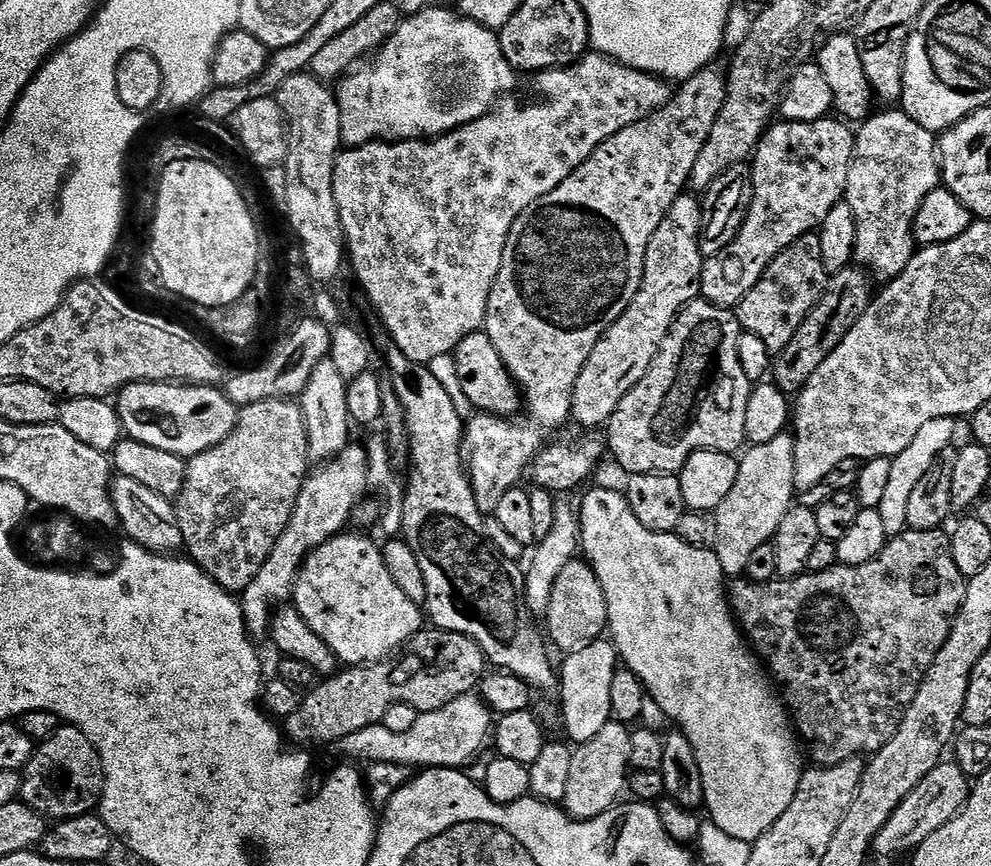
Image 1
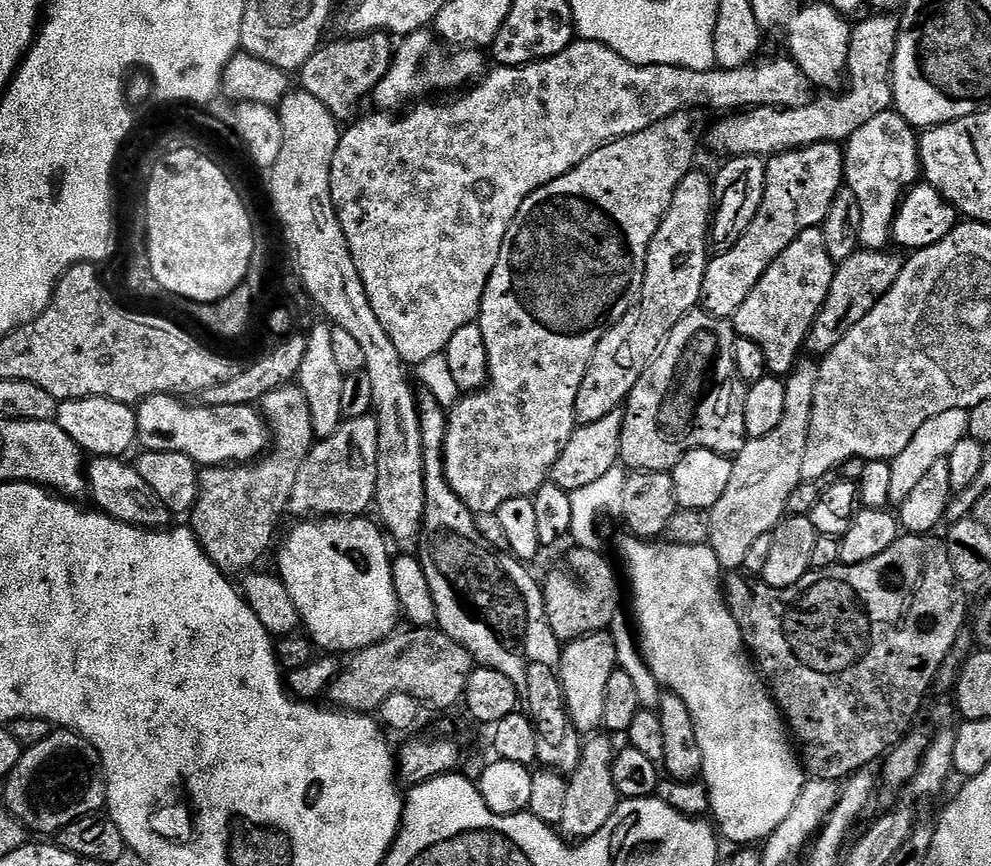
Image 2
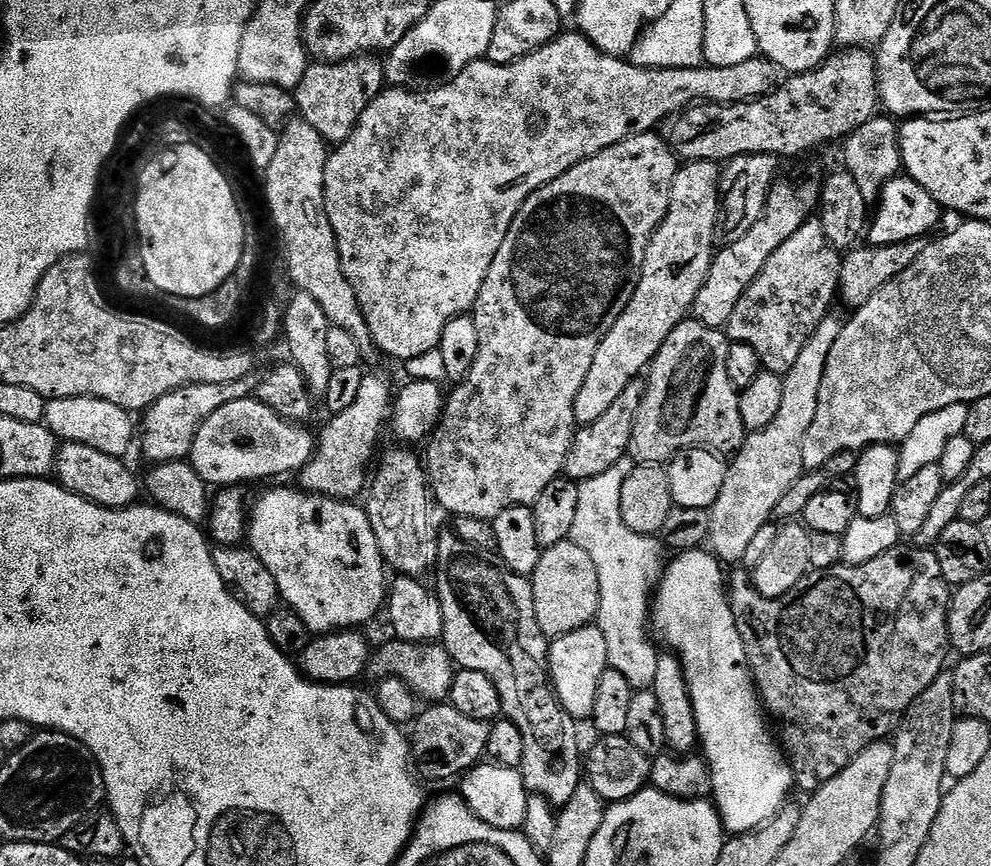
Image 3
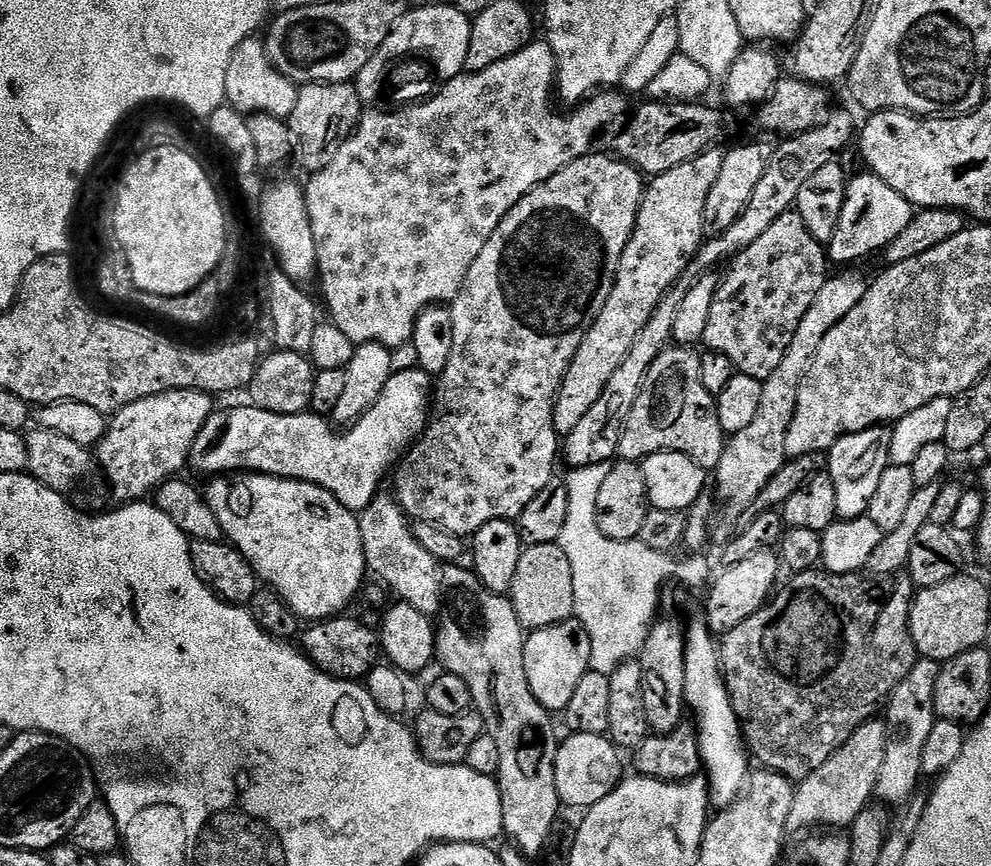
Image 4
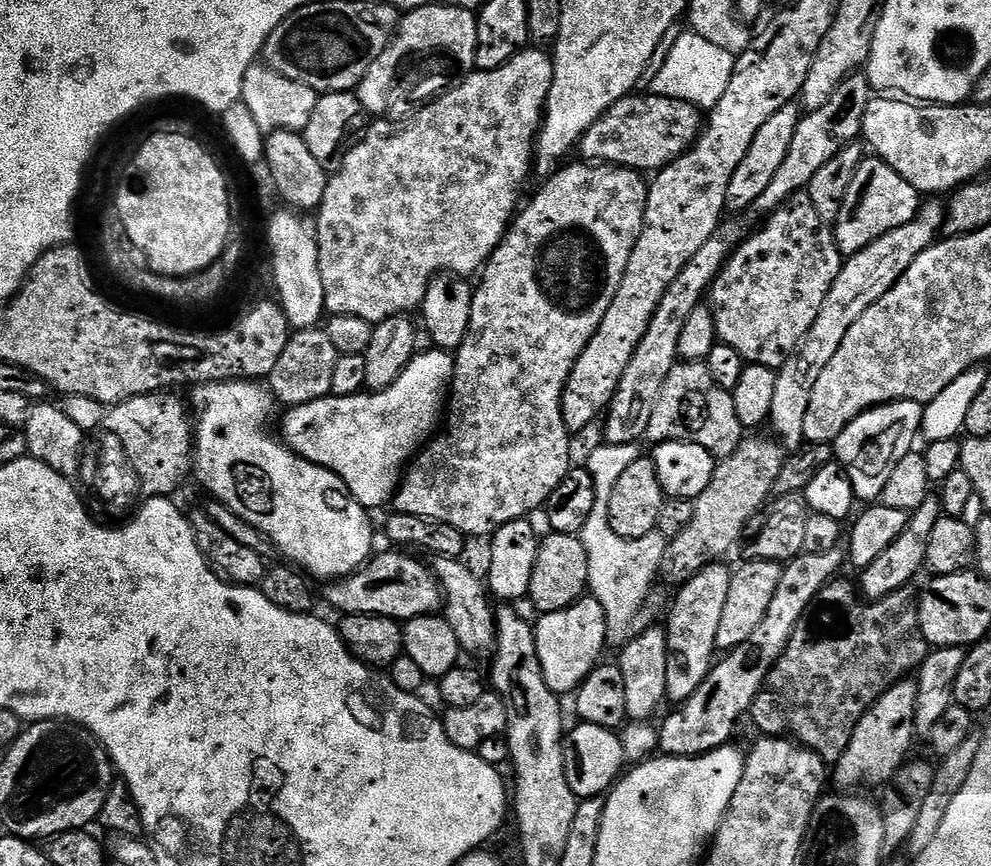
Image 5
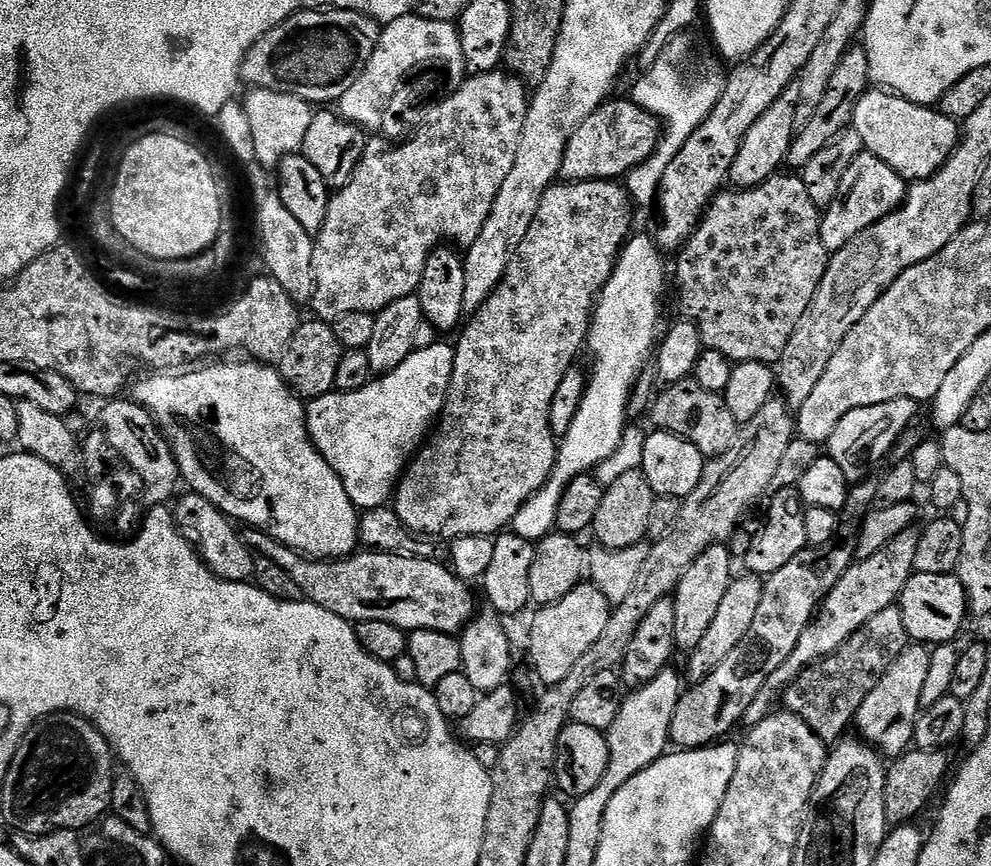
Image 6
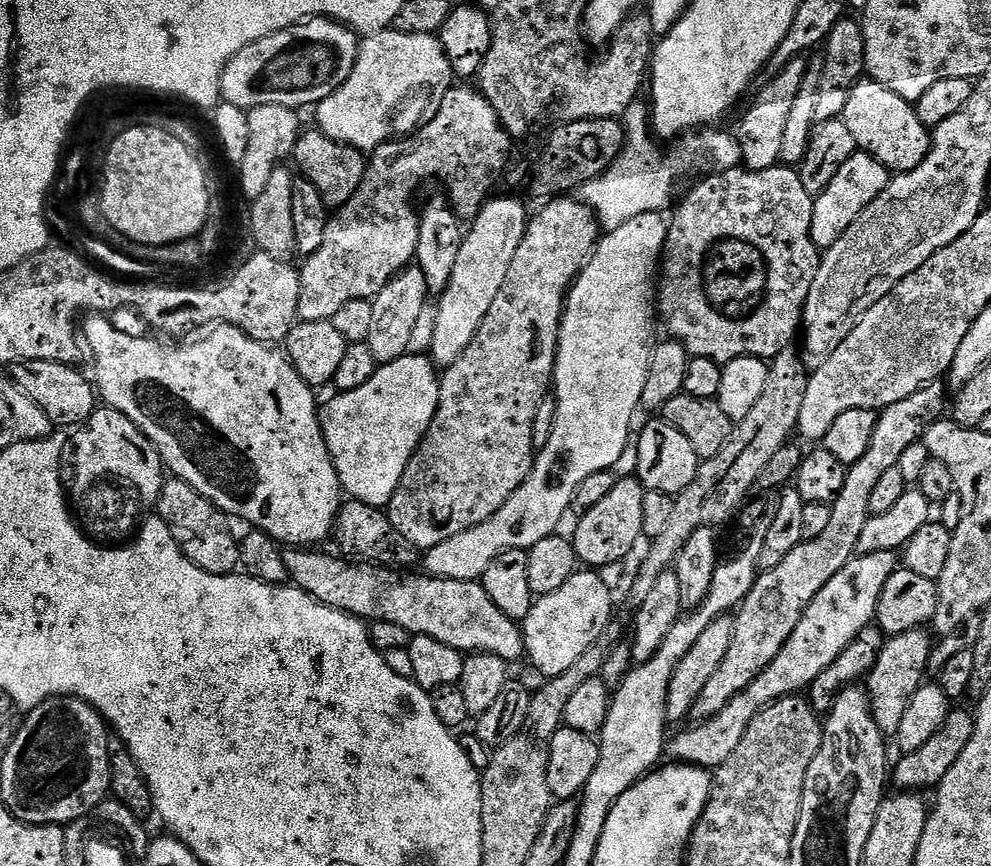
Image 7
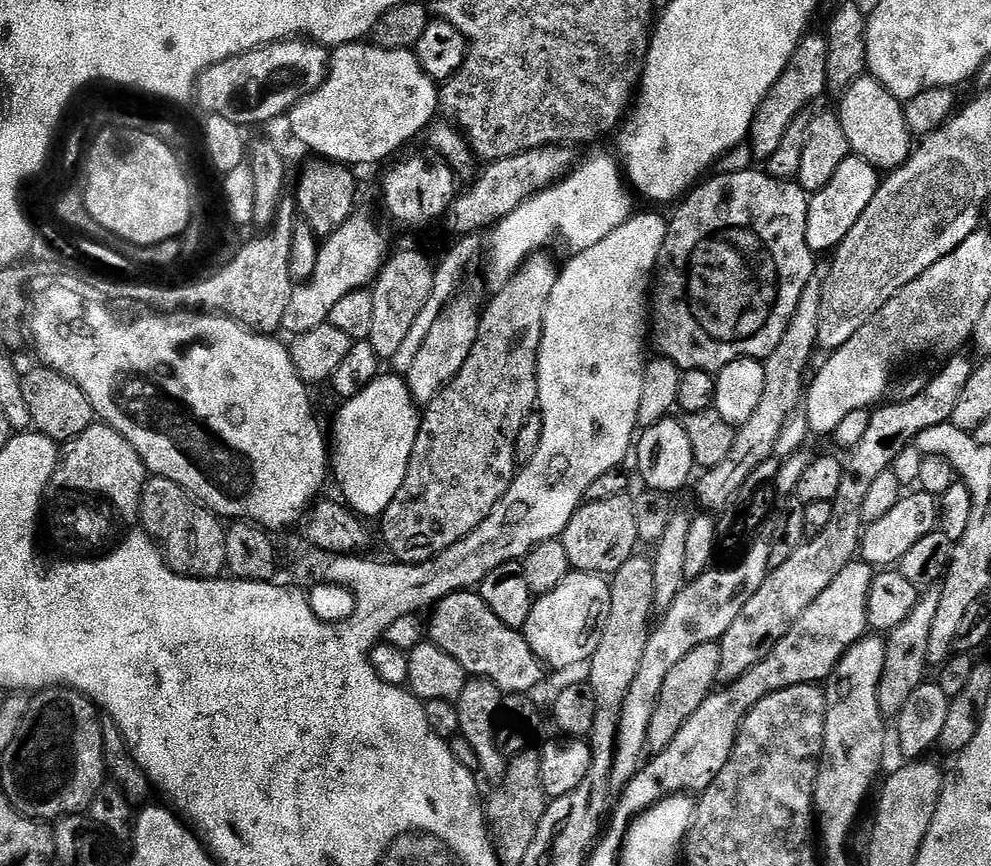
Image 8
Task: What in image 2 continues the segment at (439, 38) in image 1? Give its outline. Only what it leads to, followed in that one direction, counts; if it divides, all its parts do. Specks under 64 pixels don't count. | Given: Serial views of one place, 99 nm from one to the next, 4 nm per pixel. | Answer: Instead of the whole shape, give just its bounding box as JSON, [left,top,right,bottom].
[370,30,485,110]

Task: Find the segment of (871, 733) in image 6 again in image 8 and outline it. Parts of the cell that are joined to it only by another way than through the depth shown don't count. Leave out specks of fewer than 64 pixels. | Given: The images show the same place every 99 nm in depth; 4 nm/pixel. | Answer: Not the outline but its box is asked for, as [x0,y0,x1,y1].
[878,590,940,714]

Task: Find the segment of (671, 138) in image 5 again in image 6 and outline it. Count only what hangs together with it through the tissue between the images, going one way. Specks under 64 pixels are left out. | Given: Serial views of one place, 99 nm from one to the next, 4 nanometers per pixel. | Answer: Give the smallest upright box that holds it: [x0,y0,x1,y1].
[560,98,662,184]

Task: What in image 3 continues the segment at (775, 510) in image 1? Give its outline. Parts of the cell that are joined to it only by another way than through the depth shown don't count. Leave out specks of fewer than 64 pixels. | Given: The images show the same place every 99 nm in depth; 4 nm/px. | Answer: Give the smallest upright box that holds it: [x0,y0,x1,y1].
[707,314,842,565]

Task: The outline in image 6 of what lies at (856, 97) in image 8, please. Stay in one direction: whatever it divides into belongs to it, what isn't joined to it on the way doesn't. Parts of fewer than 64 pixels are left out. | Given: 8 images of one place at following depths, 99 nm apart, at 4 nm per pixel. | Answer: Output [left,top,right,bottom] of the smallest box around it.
[851,90,962,182]

